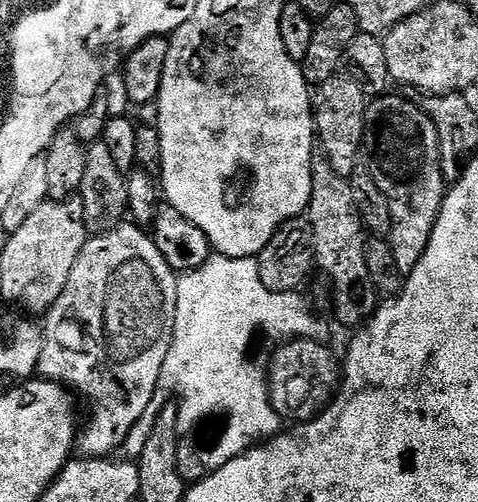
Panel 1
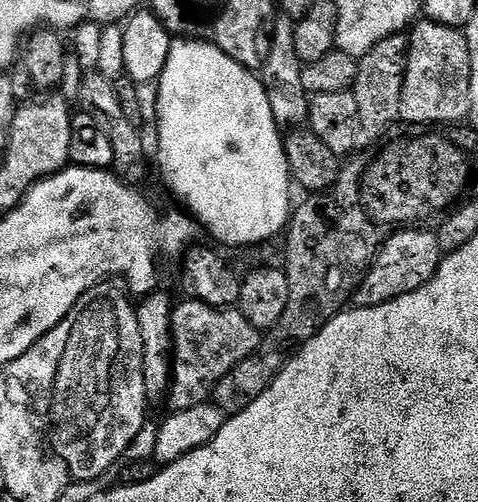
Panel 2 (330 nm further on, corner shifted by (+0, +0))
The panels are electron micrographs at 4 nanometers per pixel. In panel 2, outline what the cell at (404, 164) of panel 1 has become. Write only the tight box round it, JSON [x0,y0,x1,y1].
[354,227,442,308]

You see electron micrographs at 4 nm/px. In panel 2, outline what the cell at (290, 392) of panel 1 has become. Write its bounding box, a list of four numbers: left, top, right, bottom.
[166,298,262,412]

